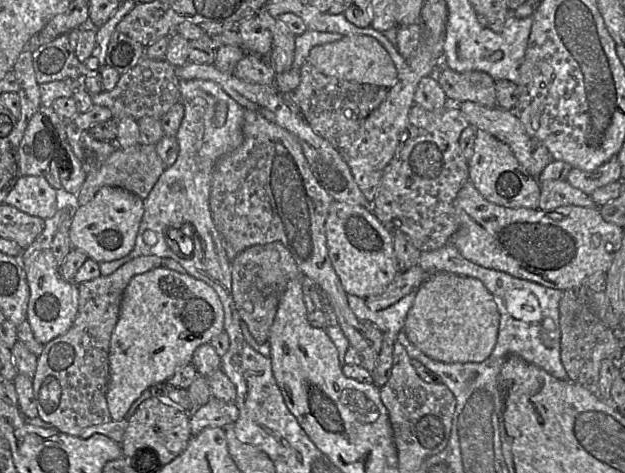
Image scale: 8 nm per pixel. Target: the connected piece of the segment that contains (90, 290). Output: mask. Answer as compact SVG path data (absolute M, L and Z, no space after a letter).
M137 256L107 276L101 275L77 285L79 305L74 323L66 333L43 345L43 351L38 356L37 367L31 378L38 417L42 421L69 436L78 436L85 428L113 421L106 401L109 380L109 348L111 335L119 318L123 292L133 276L157 267L168 268L162 266L163 258L167 257Z

